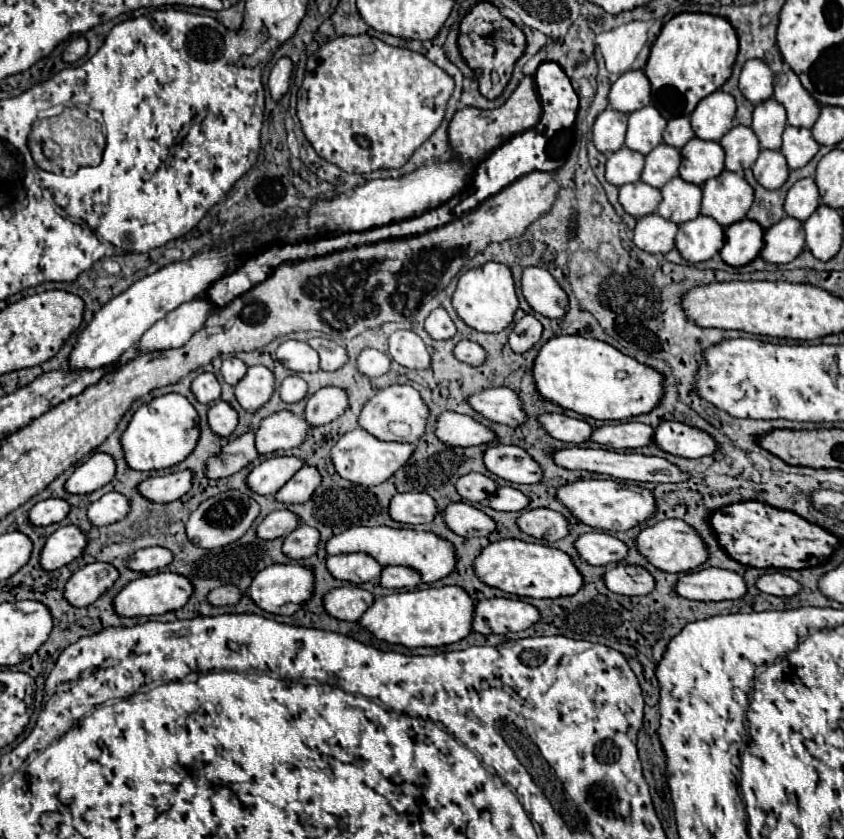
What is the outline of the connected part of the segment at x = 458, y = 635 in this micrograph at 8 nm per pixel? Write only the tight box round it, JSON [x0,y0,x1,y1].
[358,586,474,648]

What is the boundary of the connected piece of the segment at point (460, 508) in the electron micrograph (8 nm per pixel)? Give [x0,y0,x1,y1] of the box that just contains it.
[442,502,496,538]

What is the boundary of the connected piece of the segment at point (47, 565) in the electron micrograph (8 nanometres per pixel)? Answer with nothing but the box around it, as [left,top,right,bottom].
[40,526,86,572]

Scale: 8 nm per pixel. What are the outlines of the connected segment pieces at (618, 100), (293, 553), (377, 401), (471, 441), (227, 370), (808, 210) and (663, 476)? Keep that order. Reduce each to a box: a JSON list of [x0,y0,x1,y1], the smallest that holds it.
[[610,70,650,114],[282,526,320,560],[358,386,428,444],[434,412,496,448],[220,356,246,386],[784,178,820,222],[550,448,686,482]]

